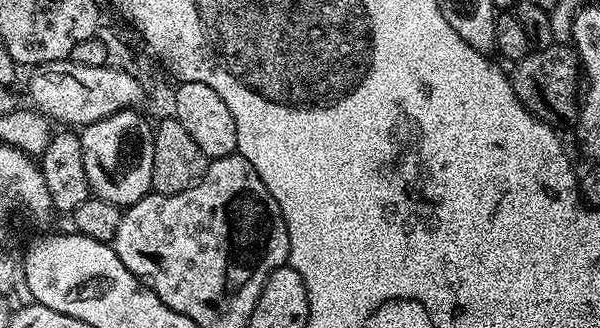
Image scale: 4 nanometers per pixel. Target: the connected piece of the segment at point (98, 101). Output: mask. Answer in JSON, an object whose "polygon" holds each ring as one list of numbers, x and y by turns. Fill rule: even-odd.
{"polygon":[[66,59,64,61,52,61,42,65,34,65,30,73,33,74,29,77,28,104,54,123,62,121,65,124,62,126,65,127,84,127,99,119,103,119,107,115,111,115,115,111,137,109,140,106,141,99,143,100,143,90,139,82,127,74,127,72,112,69,107,64,99,67,83,67,79,63]]}

